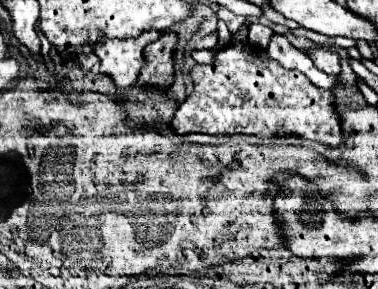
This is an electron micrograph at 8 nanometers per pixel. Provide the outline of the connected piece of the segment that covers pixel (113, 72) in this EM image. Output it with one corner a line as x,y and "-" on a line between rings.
150,30
150,32
144,32
142,36
138,36
134,40
104,40
102,44
96,46
96,54
100,58
100,74
106,74
108,78
112,78
116,88
130,88
130,86
134,86
136,78
138,78
138,72
140,72
140,68
144,64
142,52
144,52
146,44
158,40
158,36
160,36
160,32

